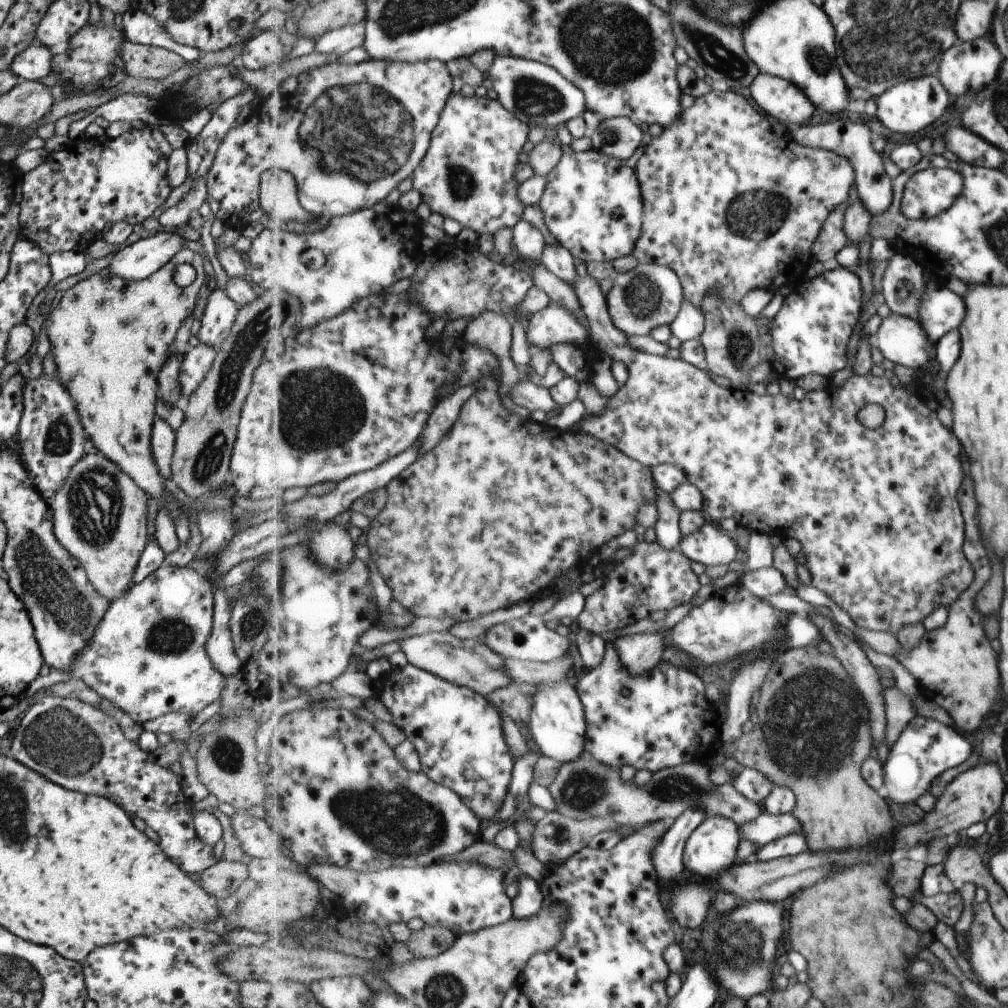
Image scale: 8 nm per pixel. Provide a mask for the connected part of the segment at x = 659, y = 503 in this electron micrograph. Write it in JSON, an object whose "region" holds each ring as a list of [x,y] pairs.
{"region":[[[659,485],[656,486],[656,496],[655,506],[659,509],[659,518],[655,526],[655,540],[667,550],[679,549],[684,537],[680,525],[683,512],[675,504],[672,494]]]}

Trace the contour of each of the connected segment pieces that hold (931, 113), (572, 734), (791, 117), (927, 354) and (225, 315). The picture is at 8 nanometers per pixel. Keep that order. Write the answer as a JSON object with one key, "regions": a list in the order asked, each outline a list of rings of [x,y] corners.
{"regions":[[[[933,75],[900,82],[886,90],[876,101],[876,118],[890,131],[899,134],[917,134],[931,126],[947,108],[947,90],[942,82]]],[[[567,678],[554,683],[541,683],[539,686],[540,690],[534,696],[532,723],[530,726],[532,738],[536,740],[536,747],[541,750],[541,754],[557,759],[562,766],[577,761],[586,751],[586,732],[588,729],[586,709],[578,690]]],[[[759,73],[749,88],[759,108],[785,124],[788,130],[805,125],[813,114],[820,112],[808,94],[787,79]]],[[[893,312],[882,319],[873,343],[893,364],[913,370],[925,367],[932,358],[932,340],[921,322]]],[[[213,289],[205,304],[196,336],[200,343],[217,350],[220,342],[230,333],[238,306],[223,289]]]]}

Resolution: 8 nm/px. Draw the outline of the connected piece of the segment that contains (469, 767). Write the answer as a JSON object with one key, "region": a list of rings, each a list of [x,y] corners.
{"region":[[[415,665],[391,670],[384,677],[387,683],[379,700],[386,705],[393,724],[405,734],[406,740],[412,740],[416,744],[422,758],[422,770],[435,782],[458,791],[481,820],[495,821],[510,793],[516,763],[506,741],[499,710],[481,693],[457,686]]]}

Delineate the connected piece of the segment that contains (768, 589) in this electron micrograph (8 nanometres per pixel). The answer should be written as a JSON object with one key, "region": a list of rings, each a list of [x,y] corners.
{"region":[[[765,567],[744,573],[740,583],[756,597],[766,599],[786,590],[784,574],[774,567]]]}

